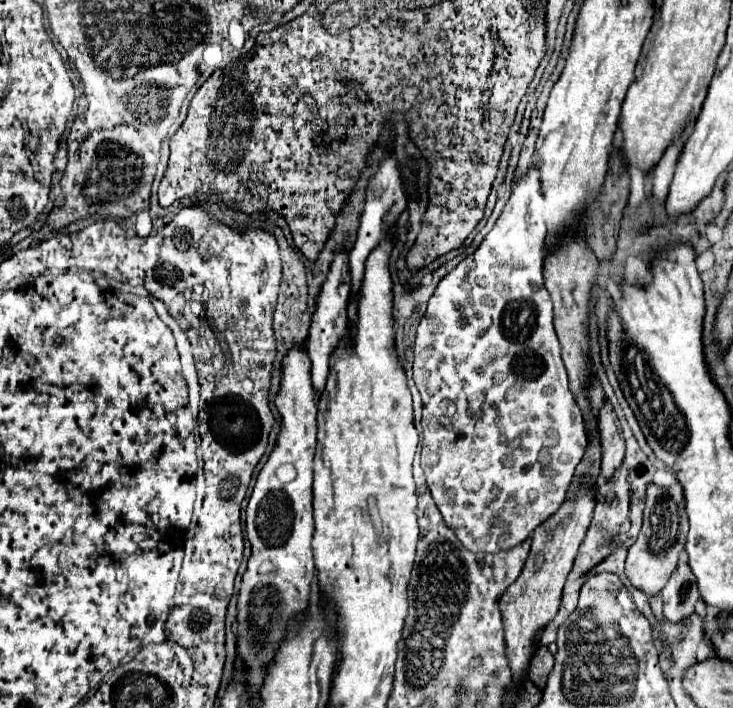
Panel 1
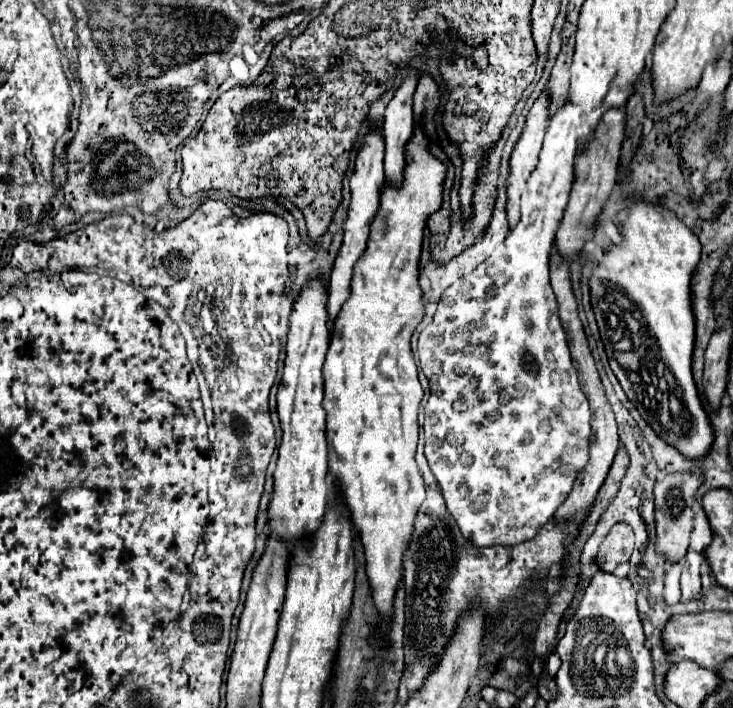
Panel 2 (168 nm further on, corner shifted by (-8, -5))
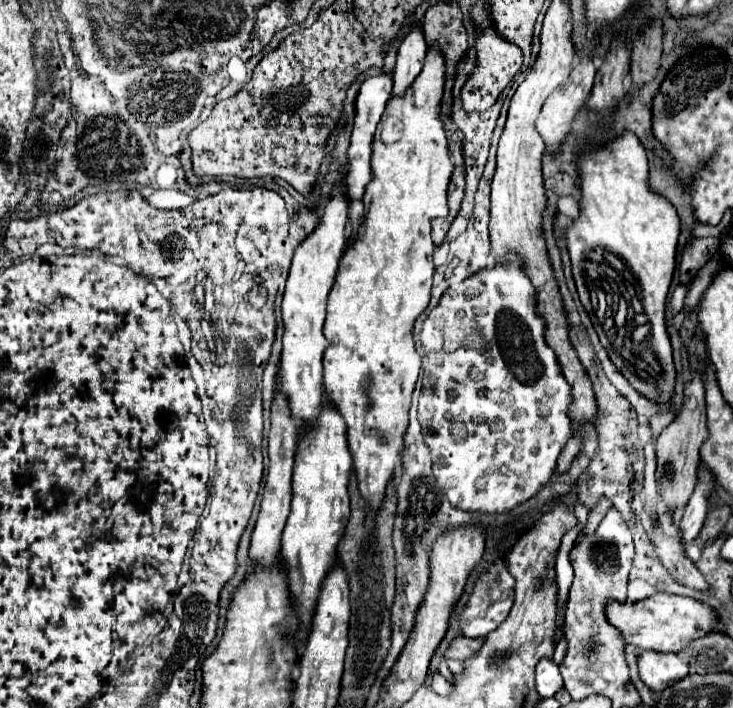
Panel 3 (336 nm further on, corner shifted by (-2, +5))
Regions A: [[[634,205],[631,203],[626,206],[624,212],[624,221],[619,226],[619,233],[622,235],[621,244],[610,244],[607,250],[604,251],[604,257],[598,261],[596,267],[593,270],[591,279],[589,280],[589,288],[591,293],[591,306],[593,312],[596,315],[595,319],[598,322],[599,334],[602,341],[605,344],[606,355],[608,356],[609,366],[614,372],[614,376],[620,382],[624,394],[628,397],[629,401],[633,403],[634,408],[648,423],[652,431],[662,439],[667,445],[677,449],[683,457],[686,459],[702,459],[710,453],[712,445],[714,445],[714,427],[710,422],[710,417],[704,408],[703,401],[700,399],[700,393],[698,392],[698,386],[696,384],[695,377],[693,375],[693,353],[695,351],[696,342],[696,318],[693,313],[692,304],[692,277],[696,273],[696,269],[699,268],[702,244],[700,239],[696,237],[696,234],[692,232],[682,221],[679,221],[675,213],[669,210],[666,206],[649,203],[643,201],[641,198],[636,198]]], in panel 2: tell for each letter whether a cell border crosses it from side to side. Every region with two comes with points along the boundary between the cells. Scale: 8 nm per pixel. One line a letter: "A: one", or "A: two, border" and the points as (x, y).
A: one

